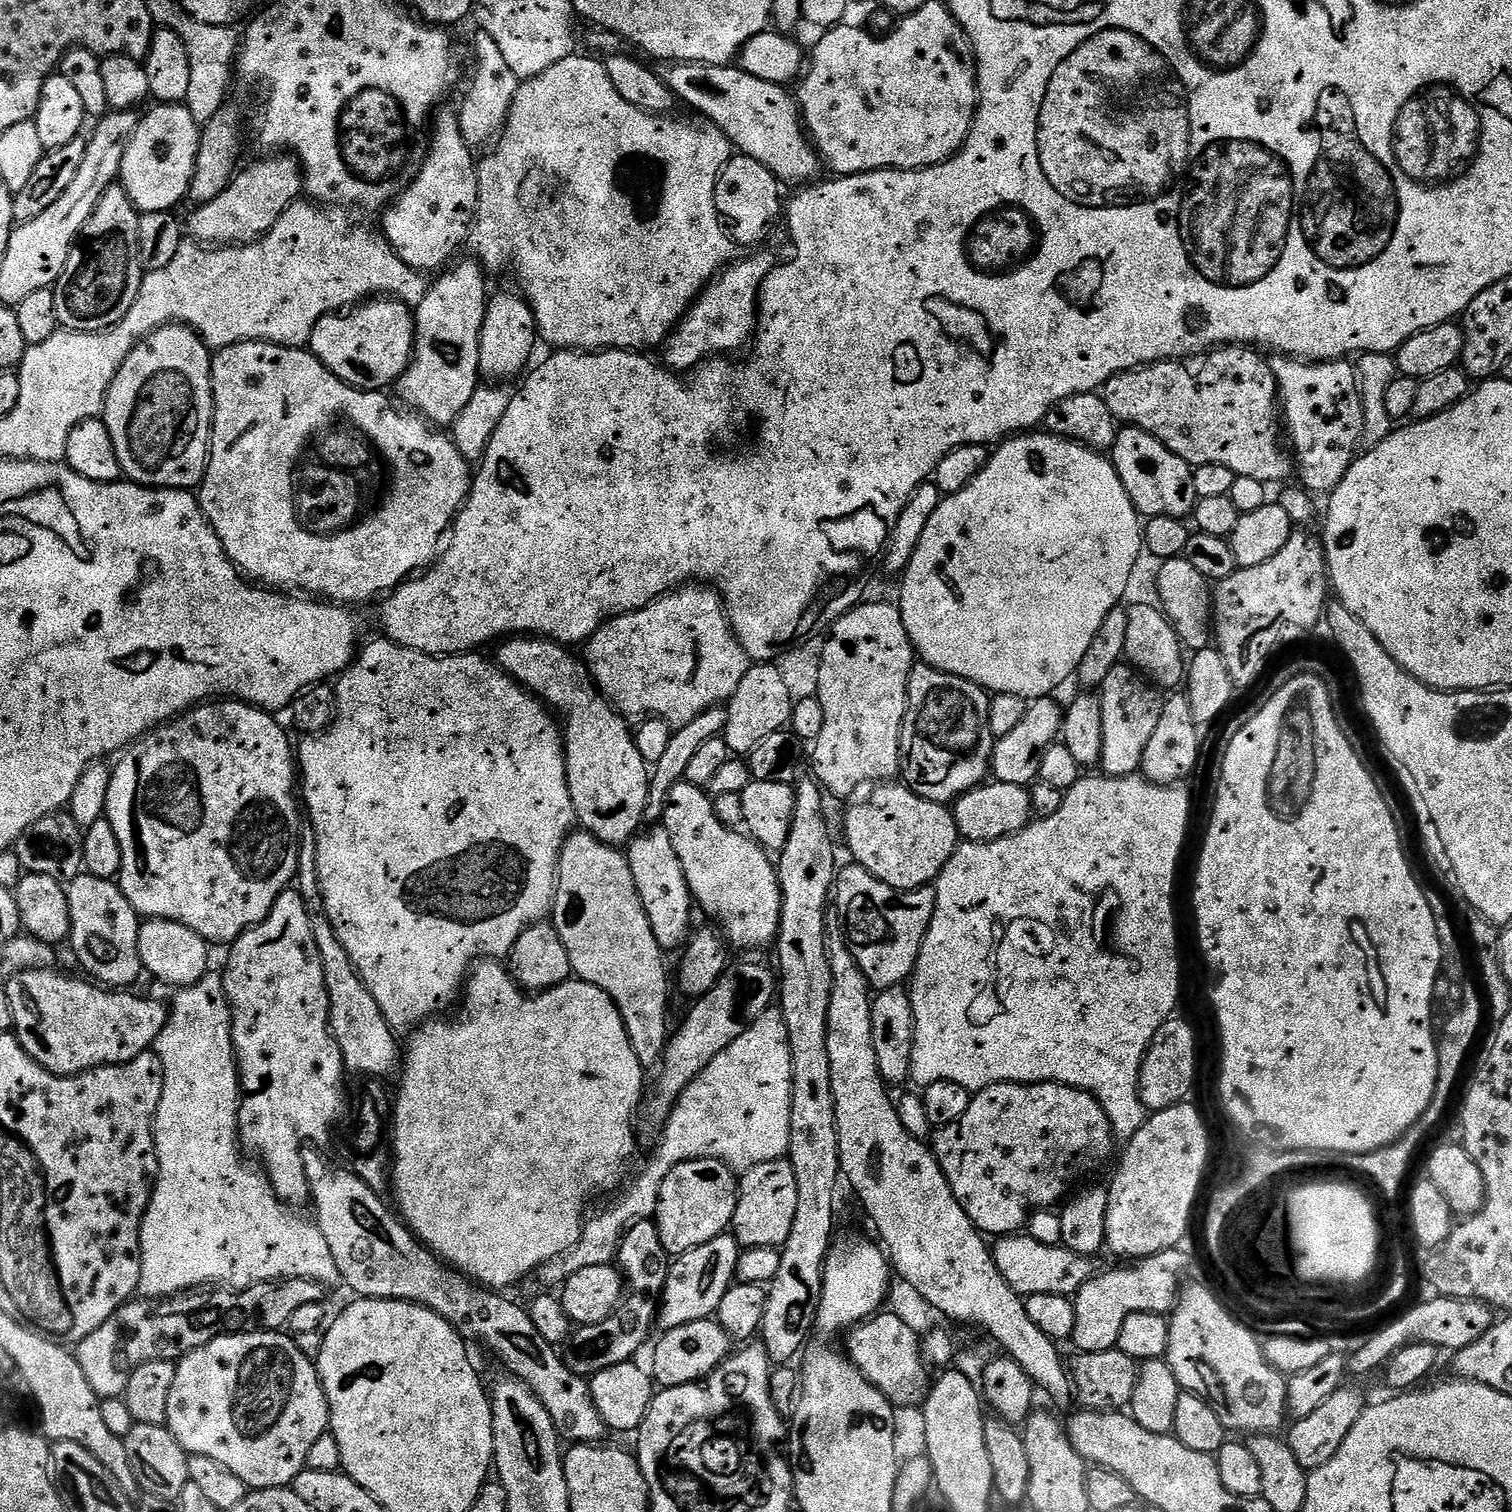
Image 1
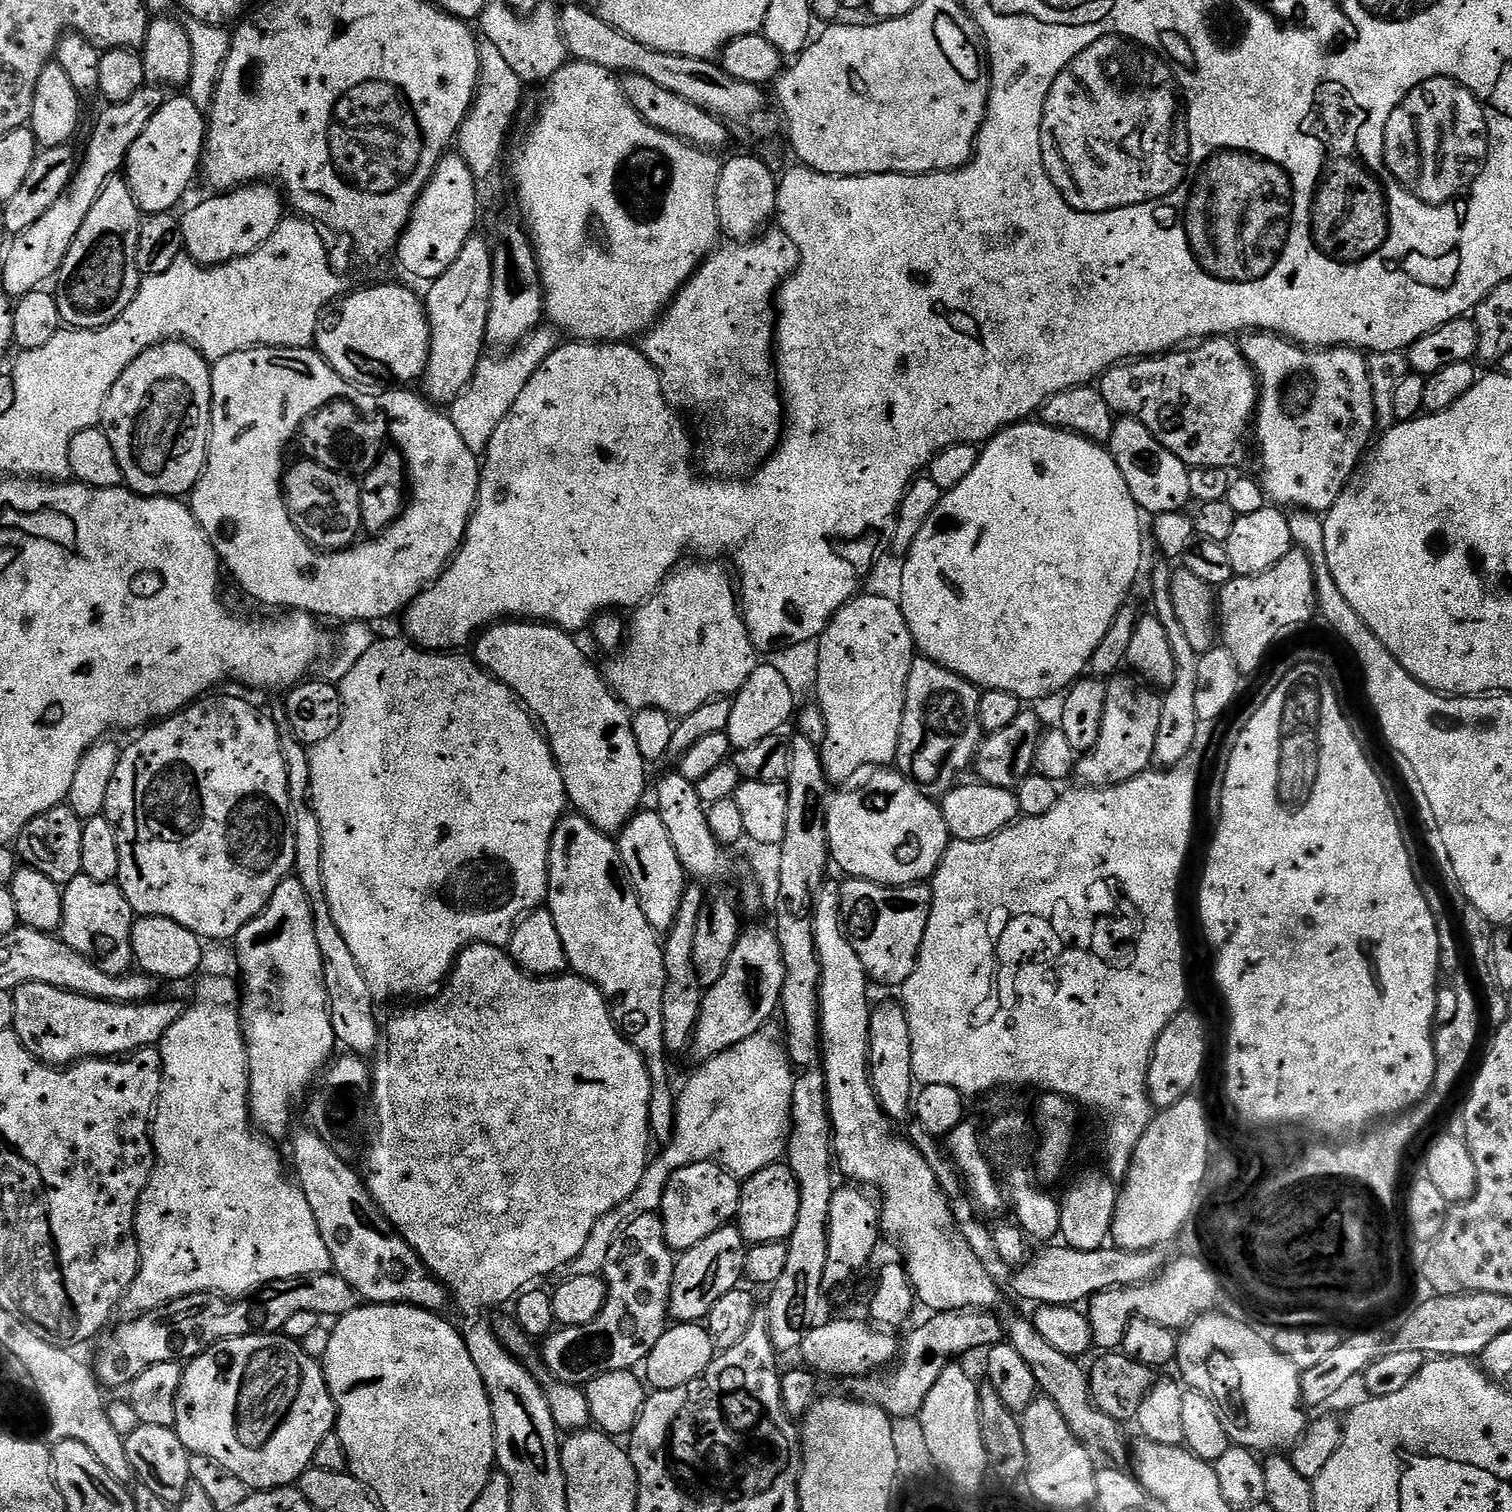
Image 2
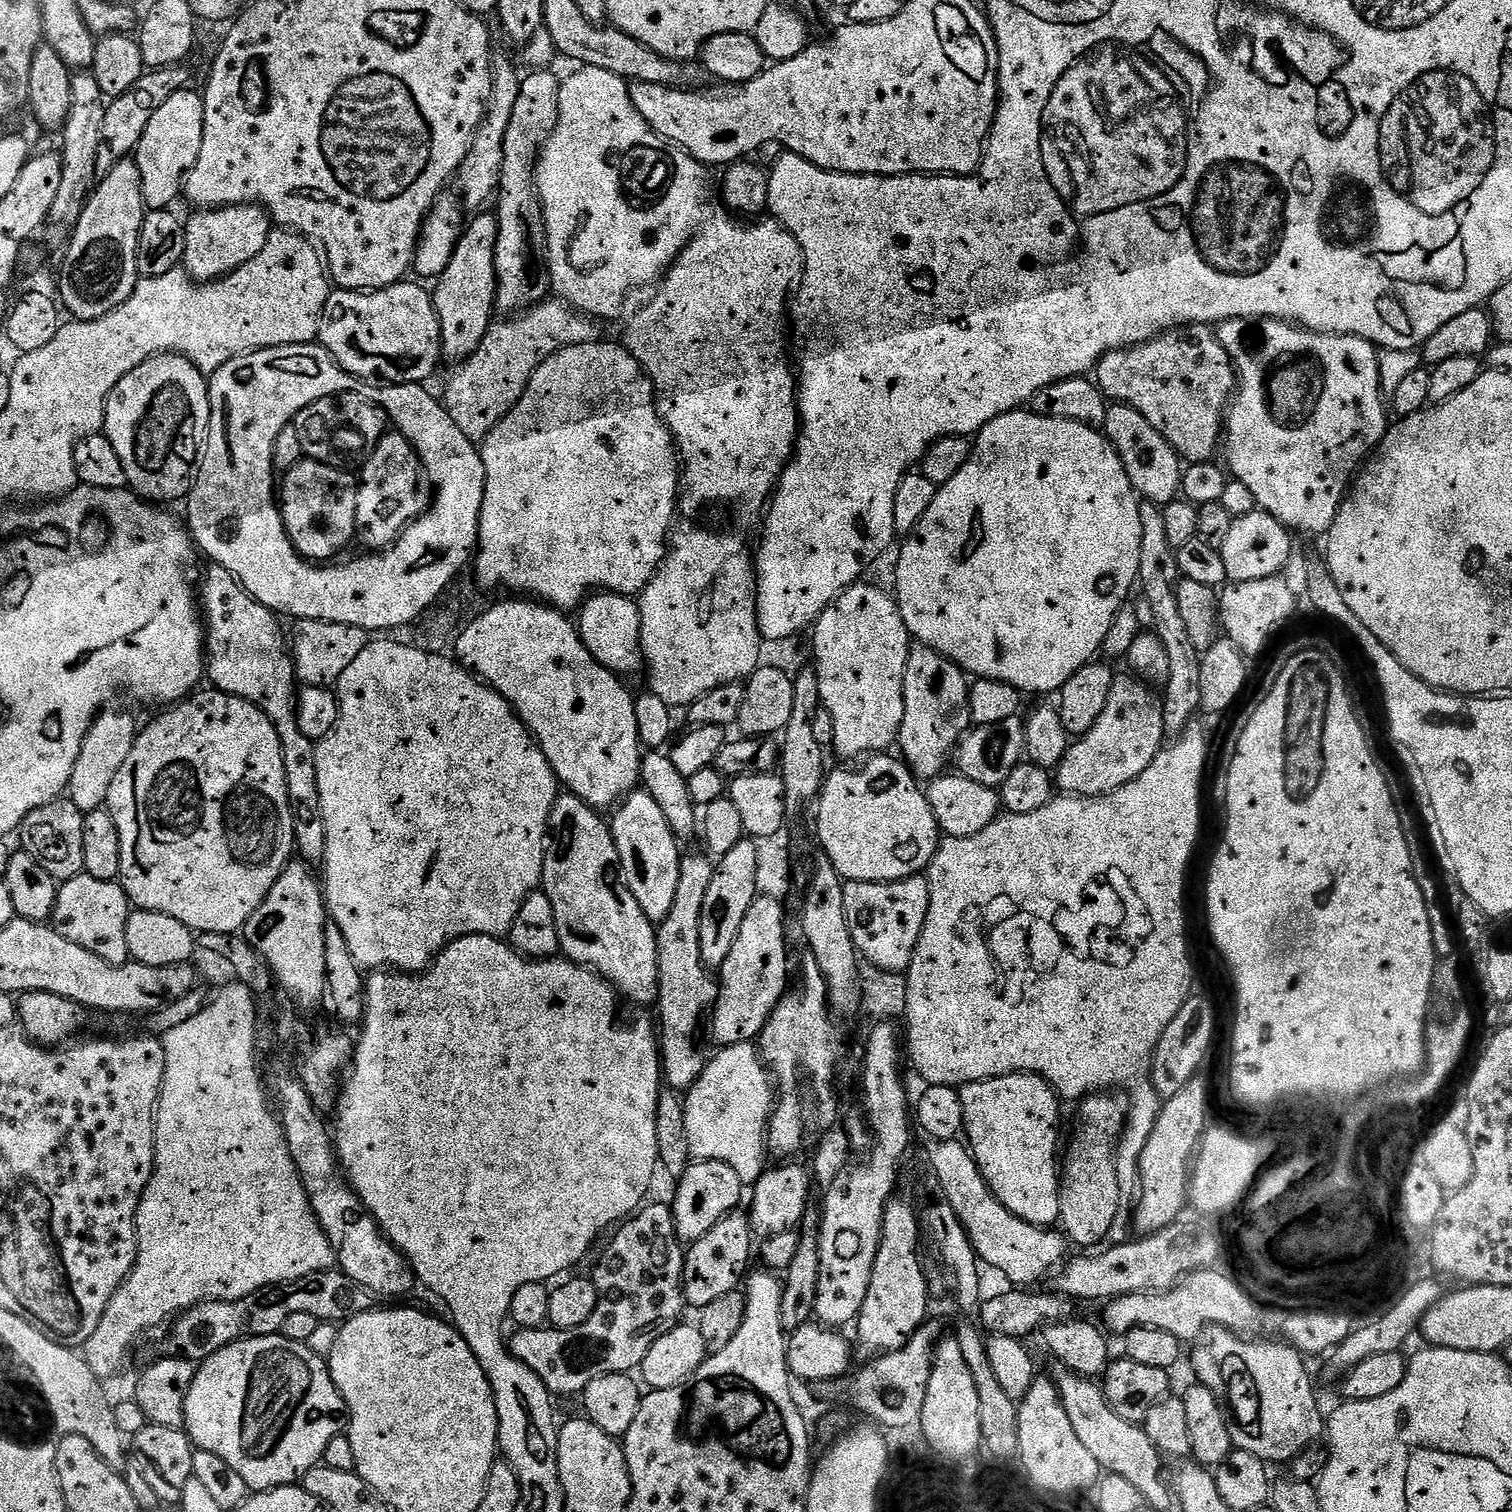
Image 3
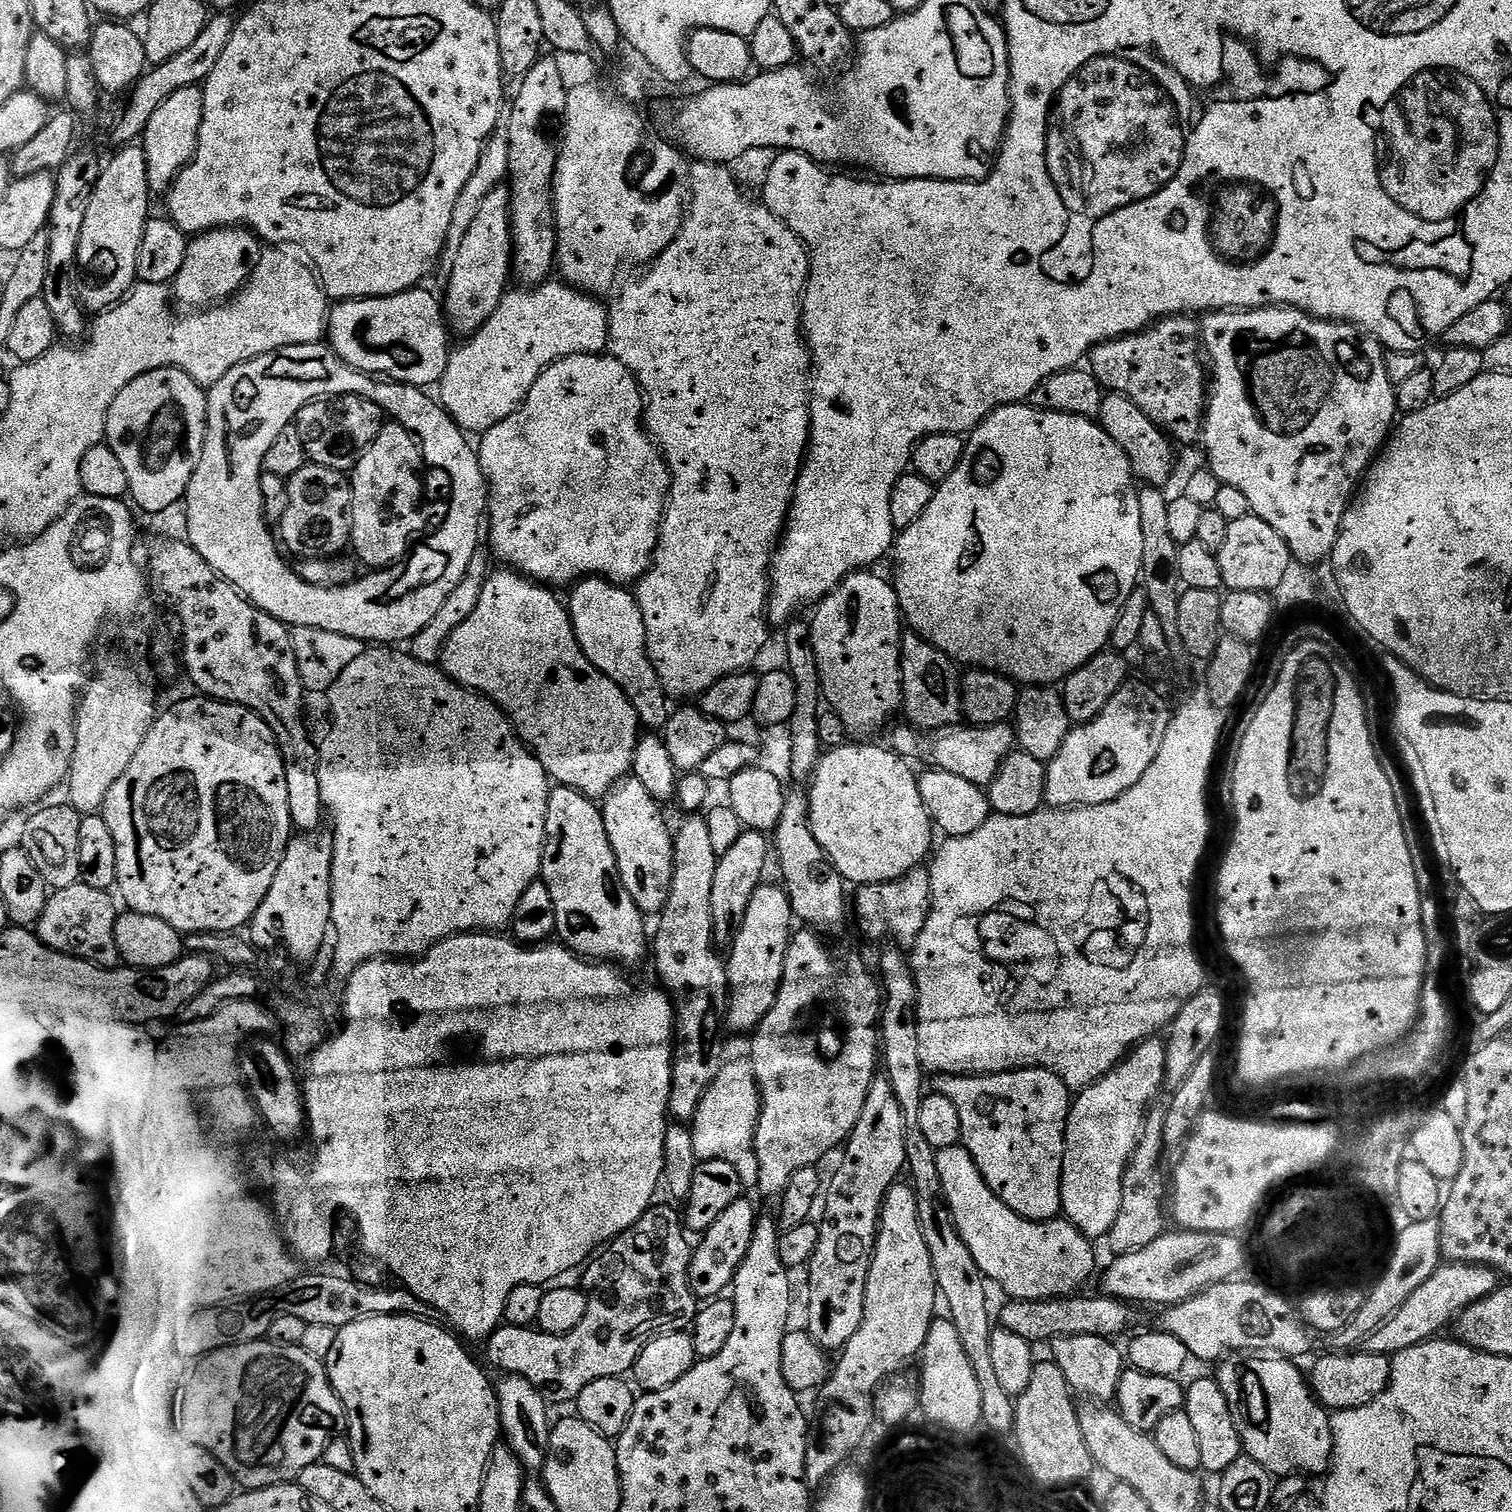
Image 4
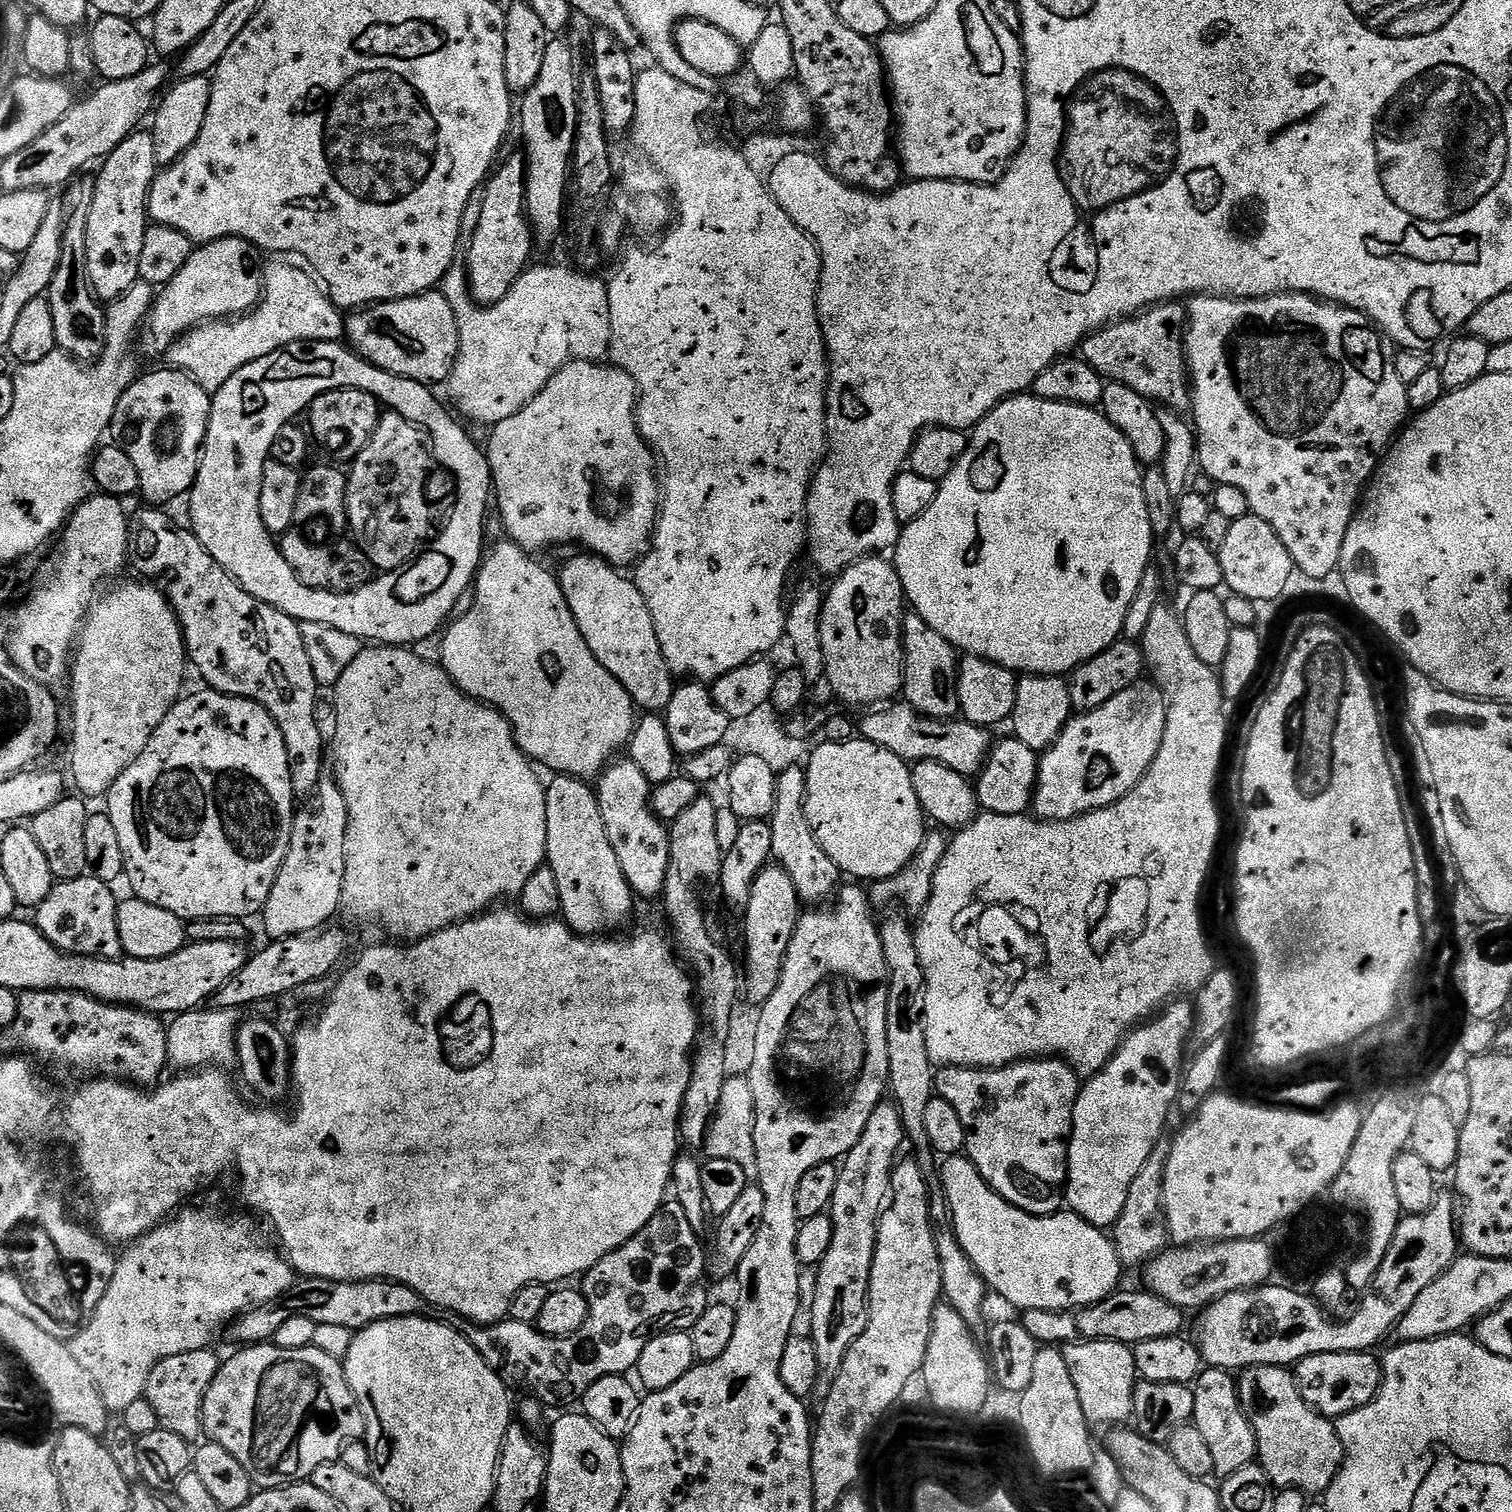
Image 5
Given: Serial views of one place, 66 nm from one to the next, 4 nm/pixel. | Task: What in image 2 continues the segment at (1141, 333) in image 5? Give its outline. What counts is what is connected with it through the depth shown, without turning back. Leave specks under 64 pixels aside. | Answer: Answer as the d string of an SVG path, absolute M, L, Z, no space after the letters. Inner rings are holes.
M1214 336L1205 339L1203 342L1195 345L1196 352L1184 352L1188 350L1173 350L1167 354L1161 354L1151 358L1141 358L1135 362L1125 362L1116 365L1115 368L1109 368L1098 381L1098 387L1102 398L1106 398L1106 406L1120 418L1131 418L1142 422L1150 434L1166 450L1170 450L1181 462L1188 465L1189 469L1196 467L1220 467L1227 470L1234 469L1235 464L1240 464L1244 460L1244 435L1249 435L1250 425L1253 423L1256 415L1256 405L1260 399L1260 385L1256 378L1256 371L1250 366L1250 362L1240 353L1239 343L1232 336Z

